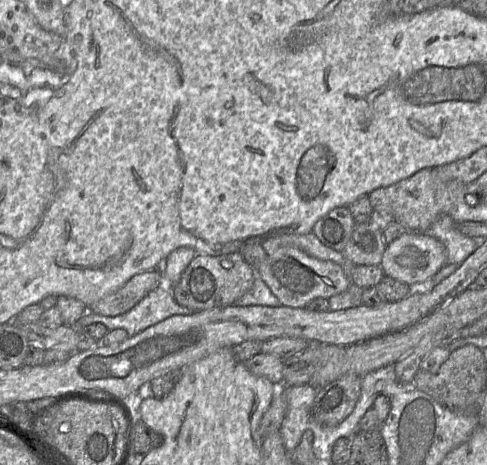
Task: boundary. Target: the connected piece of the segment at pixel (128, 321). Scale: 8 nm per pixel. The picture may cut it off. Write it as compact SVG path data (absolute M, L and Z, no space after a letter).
M162 276L162 282L128 312L111 317L87 311L74 326L79 332L88 325L101 323L108 330L124 329L132 337L171 316L191 314L194 311L175 301Z

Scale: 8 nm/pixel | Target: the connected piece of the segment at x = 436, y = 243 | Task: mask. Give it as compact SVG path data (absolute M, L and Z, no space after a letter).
M406 231L386 246L379 266L384 275L412 285L431 280L446 264L446 258L446 248L441 241L424 232Z

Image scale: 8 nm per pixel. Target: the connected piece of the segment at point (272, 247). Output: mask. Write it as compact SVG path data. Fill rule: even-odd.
M312 232L302 235L279 235L276 238L269 240L265 244L264 250L267 255L270 255L282 247L296 247L314 258L333 261L341 266L343 262L347 260L340 251L336 251L321 243L321 241Z

